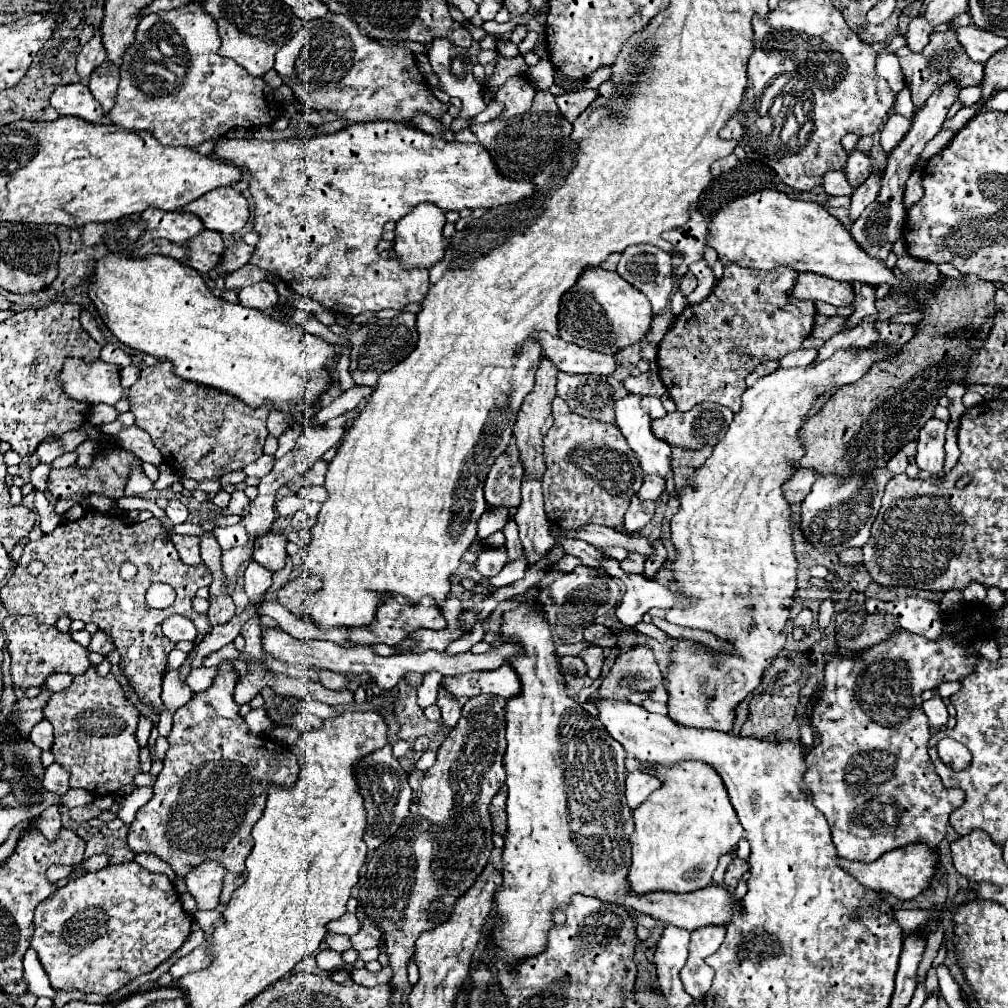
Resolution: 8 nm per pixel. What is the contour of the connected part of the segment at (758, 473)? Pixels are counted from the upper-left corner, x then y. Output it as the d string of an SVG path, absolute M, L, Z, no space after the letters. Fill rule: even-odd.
M893 345L883 349L867 347L857 353L839 349L827 361L803 369L777 369L757 379L757 383L743 393L741 411L733 417L727 435L715 445L713 455L705 465L689 477L689 485L679 497L681 509L671 519L671 543L675 547L673 579L679 585L677 593L683 595L691 607L671 607L665 619L681 627L709 631L717 639L727 641L733 647L733 653L719 651L719 657L715 657L709 649L701 649L697 641L677 639L679 643L669 651L667 673L663 677L669 693L667 717L677 725L729 733L733 729L739 703L761 685L763 673L781 655L787 643L785 623L789 621L789 609L795 603L793 599L797 591L797 559L791 537L793 517L791 503L783 495L783 485L793 477L795 463L805 455L799 433L803 419L823 395L859 381L875 361L895 357L899 353L901 349L893 349Z

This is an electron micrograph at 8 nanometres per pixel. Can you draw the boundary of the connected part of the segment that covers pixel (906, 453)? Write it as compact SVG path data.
M915 441L911 445L907 445L905 449L901 449L889 463L887 463L887 469L893 471L895 475L897 473L905 473L905 467L909 465L909 457L915 455Z

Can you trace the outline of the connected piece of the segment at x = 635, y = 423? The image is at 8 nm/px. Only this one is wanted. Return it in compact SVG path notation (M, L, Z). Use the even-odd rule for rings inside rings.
M625 395L615 403L615 425L625 435L629 447L639 457L645 475L665 477L671 471L669 455L671 447L665 441L659 441L651 433L651 417L639 405L641 395Z

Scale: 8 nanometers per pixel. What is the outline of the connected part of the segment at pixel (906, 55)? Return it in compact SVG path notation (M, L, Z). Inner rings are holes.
M947 29L945 33L937 33L937 31L931 33L931 41L919 53L911 53L907 47L901 47L895 55L901 63L905 85L911 91L911 99L917 109L925 105L927 97L935 89L939 89L939 85L945 85L951 79L959 81L959 87L969 87L969 85L977 85L983 81L983 65L973 63L967 57L967 53L963 53L963 47L959 45L959 41L955 41L955 33L951 33L951 29Z

